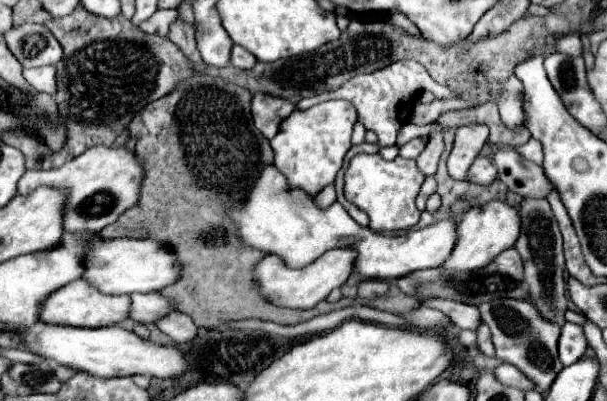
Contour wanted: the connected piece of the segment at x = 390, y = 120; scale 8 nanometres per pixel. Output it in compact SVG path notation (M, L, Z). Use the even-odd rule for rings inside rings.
M397 60L377 72L371 72L371 74L359 74L359 76L353 76L351 80L347 80L341 88L333 90L333 92L321 92L317 96L311 96L311 98L303 98L301 102L297 102L297 108L305 110L305 108L311 108L319 102L325 102L325 100L335 100L335 98L341 98L341 100L347 100L351 102L355 108L357 108L357 120L373 130L377 134L377 142L374 144L362 143L360 145L353 145L344 157L343 165L337 174L337 180L335 180L335 188L337 188L337 202L342 204L348 214L361 226L367 227L369 225L369 217L365 212L357 208L355 205L347 201L344 196L344 175L349 160L353 158L357 153L374 154L378 153L381 148L385 146L393 146L395 144L395 138L397 138L397 132L399 128L405 124L407 120L407 114L411 112L413 104L415 104L415 98L419 96L421 90L429 90L435 94L435 98L455 98L455 94L437 84L429 74L427 70L417 62L417 60ZM401 110L405 116L401 116Z

